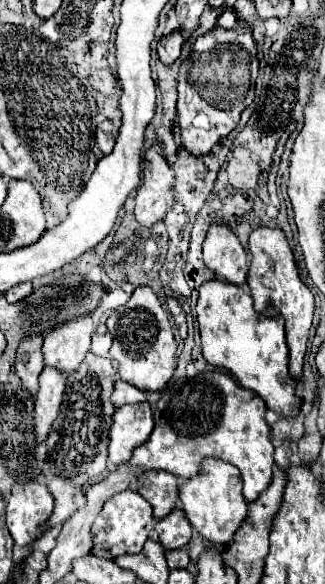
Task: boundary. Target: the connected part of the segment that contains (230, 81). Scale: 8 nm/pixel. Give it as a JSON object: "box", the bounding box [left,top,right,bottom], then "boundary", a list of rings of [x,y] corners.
{"box":[177,21,259,153],"boundary":[[[237,21],[233,29],[213,27],[195,39],[193,51],[181,63],[177,75],[177,113],[183,147],[189,153],[209,153],[213,145],[217,145],[237,127],[243,109],[247,109],[255,97],[255,81],[251,69],[259,69],[259,59],[257,43],[245,21]]]}

